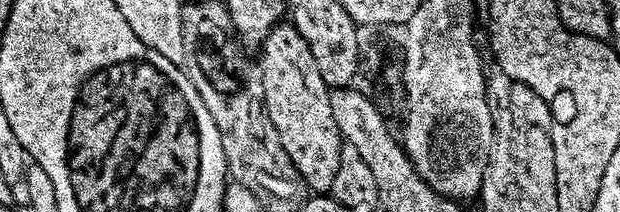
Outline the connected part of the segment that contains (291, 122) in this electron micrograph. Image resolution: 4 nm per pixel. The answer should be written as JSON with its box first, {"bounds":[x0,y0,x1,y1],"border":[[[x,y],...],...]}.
{"bounds":[259,24,343,192],"border":[[[291,24],[273,26],[264,37],[260,50],[259,73],[263,84],[265,115],[271,120],[275,132],[279,132],[283,152],[291,156],[291,164],[297,169],[297,178],[305,181],[313,192],[332,191],[335,172],[339,172],[343,141],[329,104],[330,87],[326,86],[323,76],[319,76],[319,68],[315,68],[315,60],[303,36],[299,36]]]}

